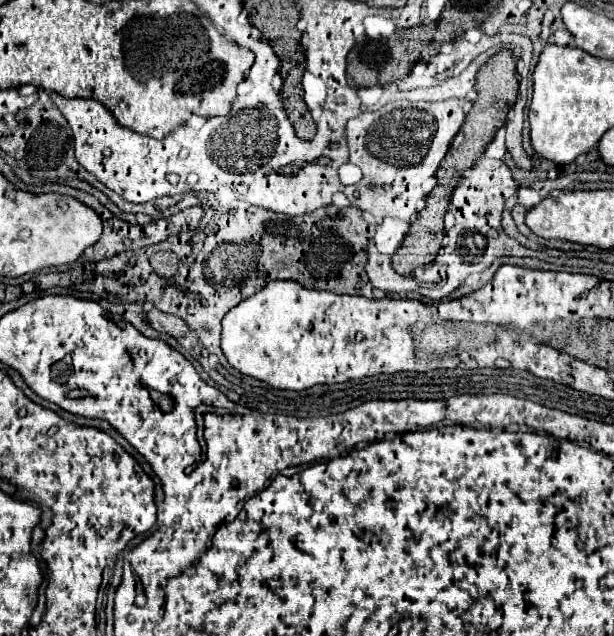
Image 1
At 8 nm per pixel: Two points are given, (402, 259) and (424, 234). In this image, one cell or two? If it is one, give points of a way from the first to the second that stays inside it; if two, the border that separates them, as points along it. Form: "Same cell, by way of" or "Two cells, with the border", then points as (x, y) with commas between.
Same cell, by way of (406, 251)

